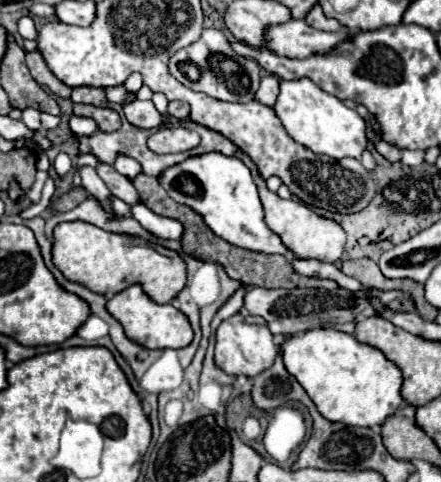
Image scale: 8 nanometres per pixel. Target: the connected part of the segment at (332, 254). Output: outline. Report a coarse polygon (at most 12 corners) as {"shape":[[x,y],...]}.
{"shape":[[253,160],[251,170],[265,224],[299,260],[335,262],[345,230],[303,202],[269,192]]}

